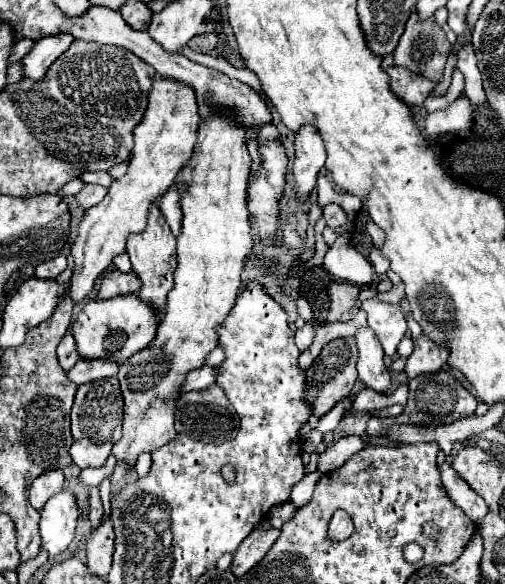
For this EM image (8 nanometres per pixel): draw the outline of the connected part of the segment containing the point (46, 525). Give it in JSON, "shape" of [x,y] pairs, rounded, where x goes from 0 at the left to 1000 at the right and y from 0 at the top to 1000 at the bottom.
{"shape":[[[117,841],[105,848],[85,875],[81,875],[81,923],[85,923],[85,940],[93,940],[97,957],[109,957],[117,947],[125,947],[149,913],[156,885],[156,868],[152,868],[152,851],[145,841]]]}

